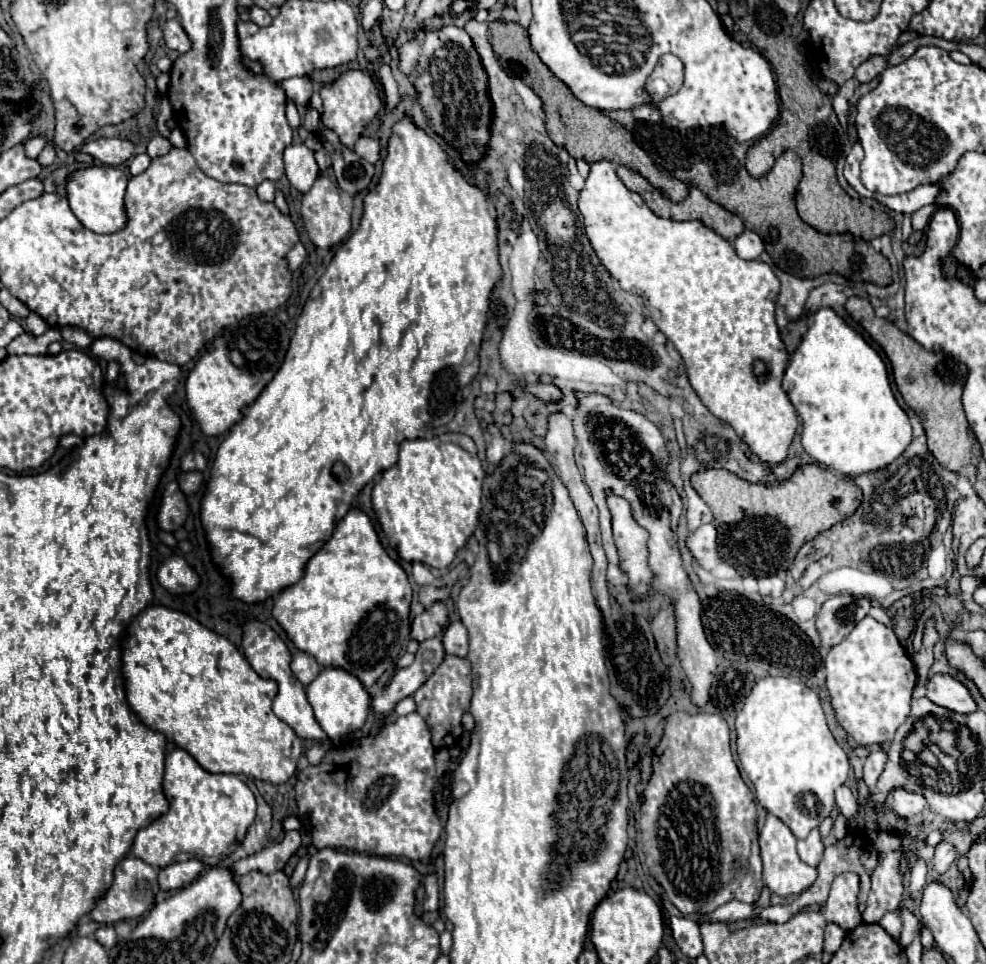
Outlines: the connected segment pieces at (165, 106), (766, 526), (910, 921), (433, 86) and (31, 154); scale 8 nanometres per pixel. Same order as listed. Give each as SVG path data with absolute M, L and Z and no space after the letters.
M162 96L160 100L160 112L158 112L158 134L162 134L164 138L170 136L170 128L166 128L166 120L172 118L172 108L170 108L170 100L166 100L166 96Z
M818 464L800 466L780 484L750 484L726 469L702 469L692 476L692 488L714 514L722 558L742 576L788 570L808 540L850 518L862 502L862 490L852 480L834 476Z
M902 910L902 920L904 920L904 928L902 928L902 936L900 936L900 944L908 946L912 944L914 936L920 936L922 932L922 922L918 920L918 916L910 910Z
M456 26L438 32L416 32L400 50L400 70L418 90L418 100L430 126L462 152L464 162L474 162L488 142L492 102L488 98L488 78L470 36Z
M42 134L30 138L30 140L26 142L26 156L28 156L28 158L36 158L36 156L40 154L40 150L44 148L44 144L46 144L46 136L42 136Z

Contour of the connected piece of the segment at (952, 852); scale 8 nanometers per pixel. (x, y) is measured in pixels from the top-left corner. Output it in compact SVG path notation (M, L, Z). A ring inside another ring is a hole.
M940 842L936 846L936 854L934 854L934 868L936 868L936 872L938 874L946 872L954 860L956 860L956 848L954 848L954 844Z

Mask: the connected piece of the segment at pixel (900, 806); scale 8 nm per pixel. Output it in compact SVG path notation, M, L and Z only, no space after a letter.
M896 788L892 792L892 802L890 808L900 816L900 818L908 818L908 816L916 816L918 812L922 812L926 808L926 798L918 792L906 792L904 788Z

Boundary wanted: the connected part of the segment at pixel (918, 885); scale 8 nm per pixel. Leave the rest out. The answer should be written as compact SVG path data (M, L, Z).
M918 856L914 866L912 866L912 882L910 882L910 896L912 898L920 898L922 888L926 886L926 874L928 874L926 862Z

